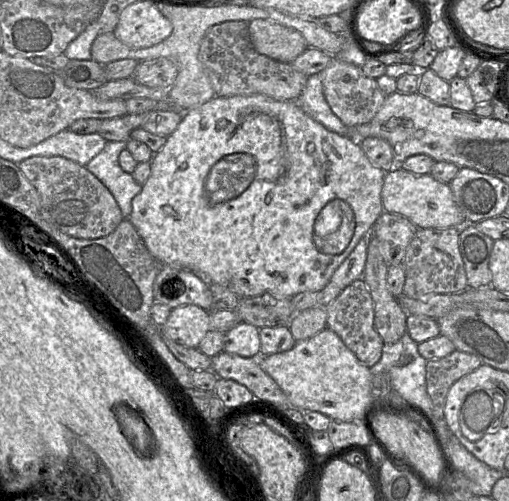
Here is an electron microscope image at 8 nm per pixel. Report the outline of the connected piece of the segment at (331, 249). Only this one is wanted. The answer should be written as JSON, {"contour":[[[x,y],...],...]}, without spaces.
{"contour":[[[264,94],[252,95],[235,95],[235,96],[215,96],[208,102],[185,111],[182,119],[175,129],[167,138],[164,146],[154,153],[151,159],[151,172],[147,181],[142,185],[140,193],[132,199],[132,211],[127,218],[136,229],[137,233],[143,240],[150,254],[158,260],[162,265],[180,266],[191,270],[207,284],[220,284],[227,287],[240,298],[249,298],[261,296],[263,294],[272,295],[276,298],[293,298],[302,292],[319,292],[325,288],[330,281],[335,270],[348,257],[348,255],[357,246],[358,242],[364,237],[366,232],[375,224],[380,215],[384,212],[382,204],[382,189],[386,172],[375,167],[367,158],[362,150],[359,140],[353,137],[341,136],[335,132],[328,130],[321,123],[310,117],[299,105],[297,101],[278,101]]]}

